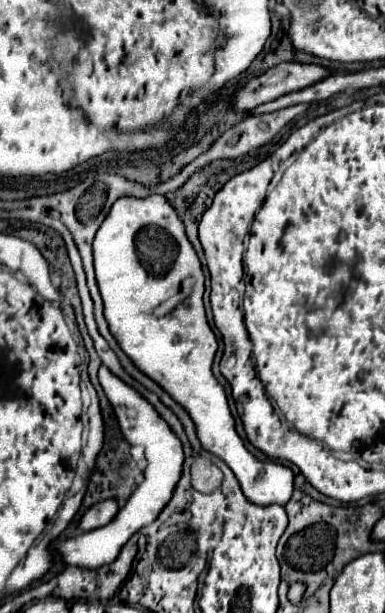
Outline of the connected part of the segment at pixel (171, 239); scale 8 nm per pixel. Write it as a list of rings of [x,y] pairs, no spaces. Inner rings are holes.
[[[149,195],[145,199],[119,197],[113,203],[109,215],[105,217],[105,221],[101,223],[95,235],[93,255],[95,255],[97,285],[105,303],[105,319],[111,325],[111,333],[115,333],[115,339],[119,341],[121,349],[131,357],[131,361],[135,361],[135,365],[139,365],[139,369],[143,369],[143,373],[147,373],[155,383],[163,385],[163,389],[167,389],[167,393],[177,397],[177,401],[191,413],[191,419],[197,425],[197,433],[199,433],[203,449],[223,459],[227,467],[233,469],[249,501],[257,505],[273,505],[273,503],[287,505],[287,501],[293,495],[293,471],[285,467],[283,463],[257,463],[257,459],[245,449],[241,437],[235,431],[235,421],[231,417],[225,391],[211,373],[211,363],[217,351],[217,339],[205,319],[205,309],[201,303],[201,295],[203,295],[201,261],[191,241],[185,235],[183,221],[177,217],[169,201],[163,195]],[[187,277],[195,279],[191,295],[183,303],[179,303],[177,309],[173,309],[171,313],[163,317],[153,315],[153,311],[161,303],[181,293],[181,285]]]

